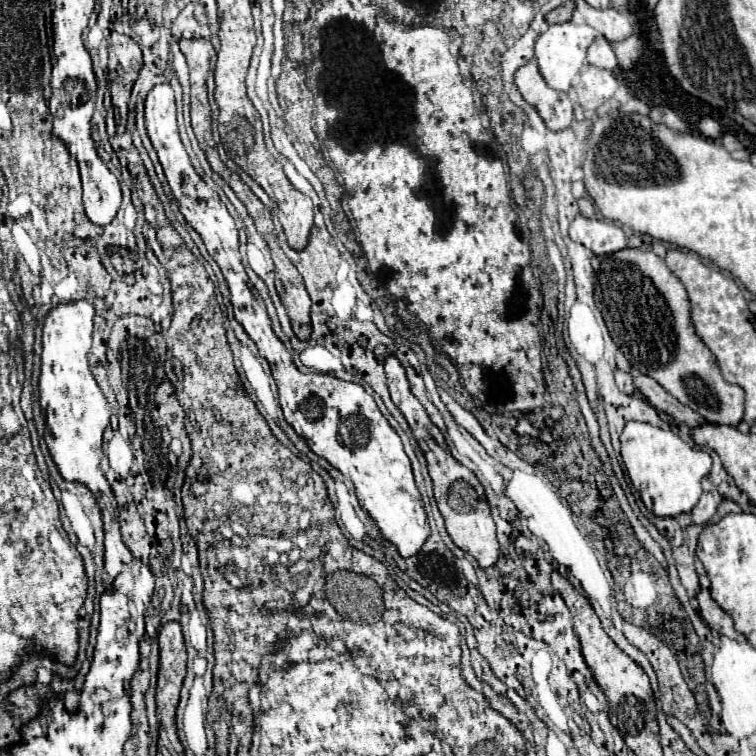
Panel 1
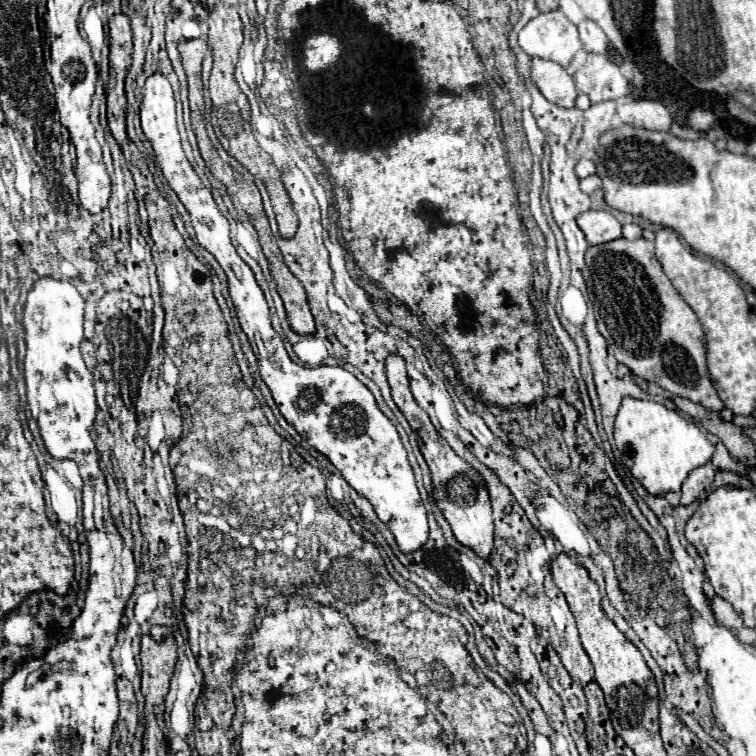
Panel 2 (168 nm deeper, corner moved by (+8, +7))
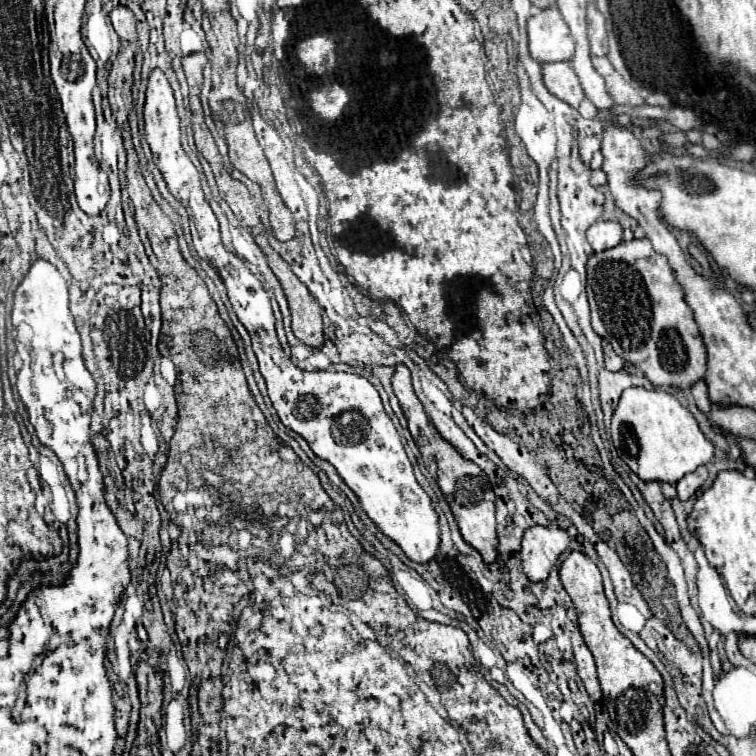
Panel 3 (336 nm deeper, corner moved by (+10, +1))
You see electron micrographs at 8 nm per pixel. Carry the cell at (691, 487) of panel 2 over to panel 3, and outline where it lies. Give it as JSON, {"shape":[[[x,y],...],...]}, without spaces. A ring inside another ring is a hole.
{"shape":[[[699,467],[693,473],[687,473],[681,481],[677,481],[677,497],[681,501],[687,501],[705,483],[705,479],[707,479],[707,469],[705,467]]]}

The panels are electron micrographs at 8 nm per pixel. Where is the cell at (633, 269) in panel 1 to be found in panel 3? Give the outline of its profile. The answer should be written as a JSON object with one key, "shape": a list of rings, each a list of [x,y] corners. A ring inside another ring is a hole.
{"shape":[[[649,239],[621,241],[617,247],[591,255],[587,261],[587,283],[591,293],[591,325],[595,333],[607,339],[619,357],[639,367],[655,387],[673,385],[687,389],[705,375],[707,353],[693,317],[693,309],[689,309],[685,303],[685,291],[677,283],[667,257],[655,253]]]}

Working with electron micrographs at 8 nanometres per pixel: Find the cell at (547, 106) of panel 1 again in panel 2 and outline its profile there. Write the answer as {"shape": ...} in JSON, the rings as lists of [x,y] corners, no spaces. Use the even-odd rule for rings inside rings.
{"shape":[[[533,59],[531,79],[547,101],[559,107],[575,107],[575,83],[561,65],[553,61]]]}

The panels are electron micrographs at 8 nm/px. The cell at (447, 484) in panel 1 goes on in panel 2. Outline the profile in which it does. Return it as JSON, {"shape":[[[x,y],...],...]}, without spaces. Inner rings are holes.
{"shape":[[[389,355],[385,361],[385,371],[387,371],[387,381],[391,387],[391,397],[395,405],[401,409],[405,419],[409,421],[411,429],[419,435],[421,439],[421,453],[431,469],[431,479],[433,479],[433,499],[441,513],[445,515],[447,523],[451,525],[451,531],[455,539],[473,549],[481,559],[487,559],[491,549],[493,549],[493,517],[491,517],[491,503],[487,495],[487,487],[483,477],[457,453],[447,445],[447,441],[435,431],[429,415],[415,403],[411,391],[409,391],[409,379],[405,371],[405,361],[399,355]]]}

